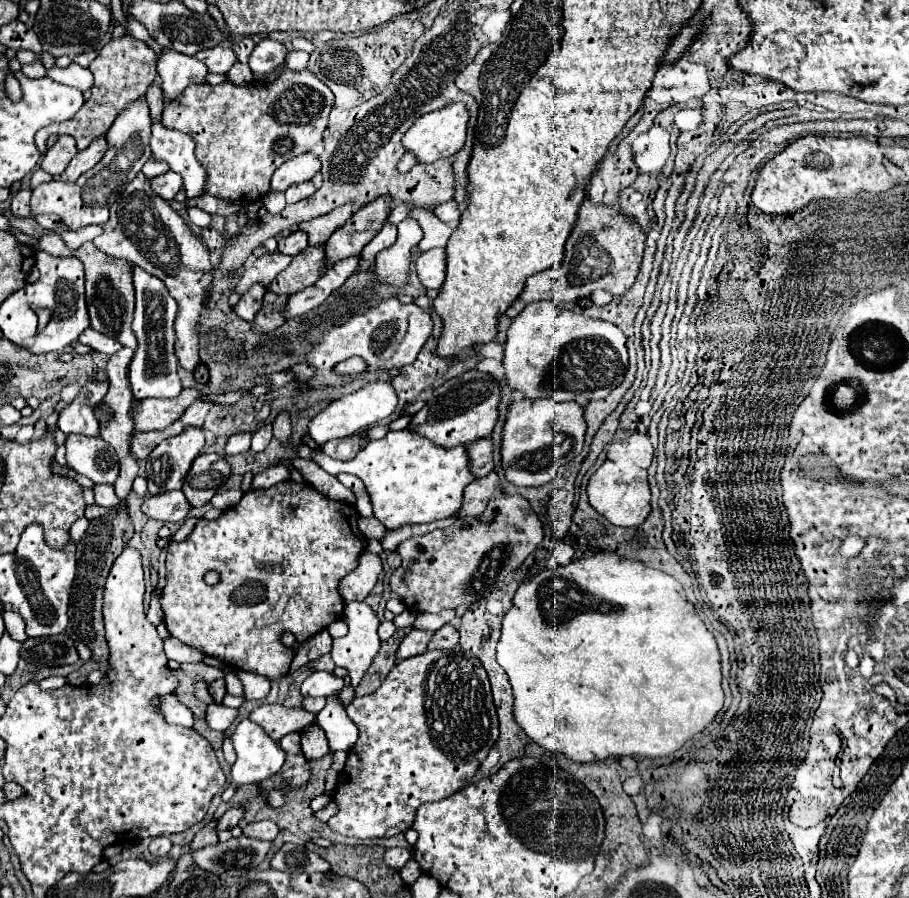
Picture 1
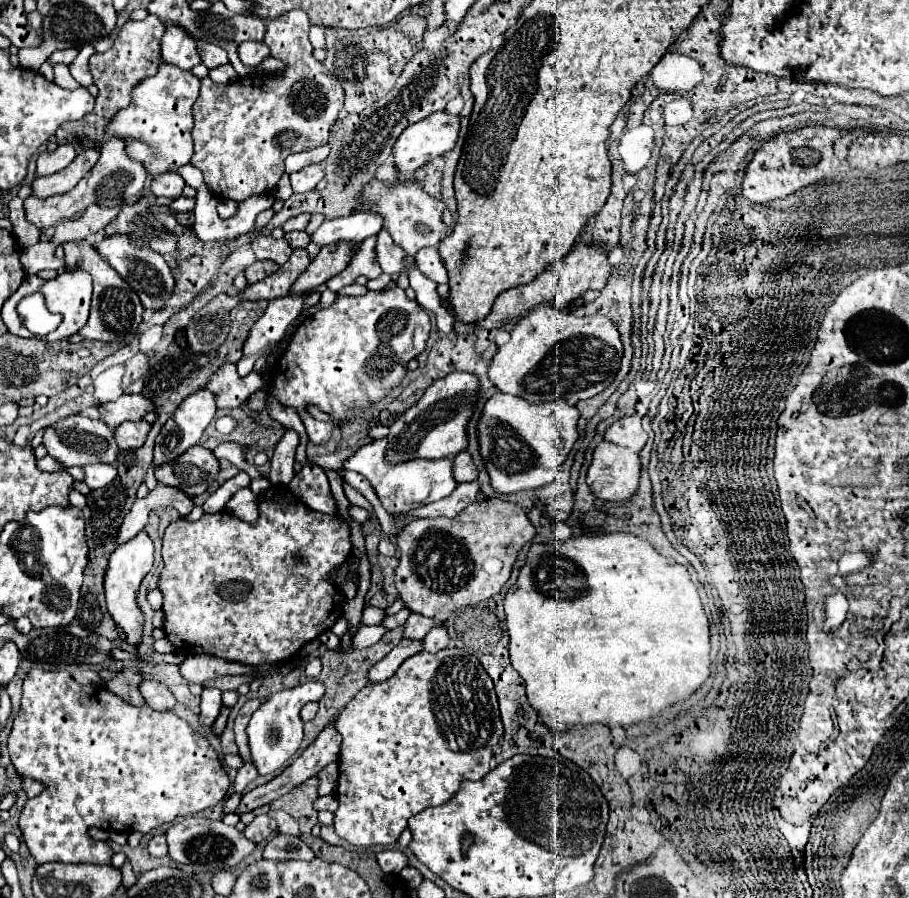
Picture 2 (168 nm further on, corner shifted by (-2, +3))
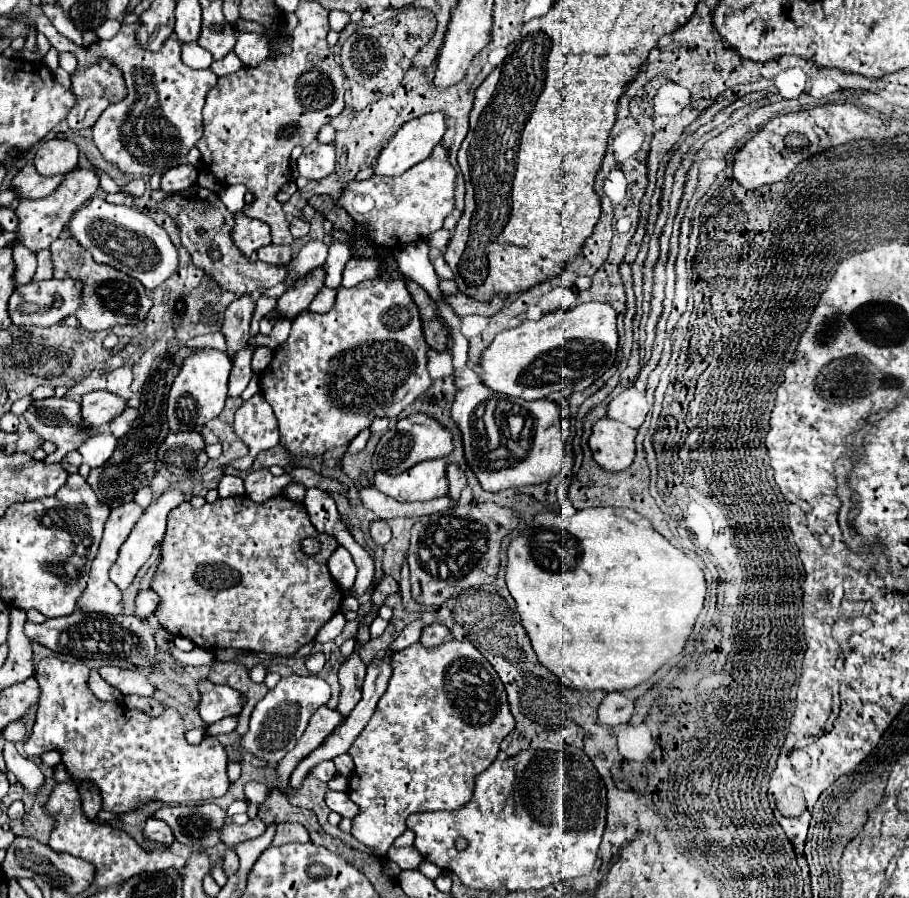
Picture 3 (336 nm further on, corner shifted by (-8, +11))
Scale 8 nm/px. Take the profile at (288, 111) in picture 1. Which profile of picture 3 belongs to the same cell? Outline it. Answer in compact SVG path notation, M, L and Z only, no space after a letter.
M299 1L295 15L299 17L299 23L291 35L291 55L285 57L267 57L257 67L243 67L233 75L219 77L217 85L207 93L205 107L203 107L203 125L205 133L197 141L197 149L201 151L201 161L205 167L227 185L241 183L249 189L253 195L253 203L243 207L243 213L247 217L255 217L265 221L271 227L271 243L275 245L291 245L293 237L289 233L289 223L285 221L283 205L277 201L279 189L291 179L291 167L289 157L291 149L297 145L309 145L317 139L317 133L323 125L327 125L333 117L337 117L345 103L345 77L341 71L341 65L333 59L329 53L329 45L325 41L329 27L327 27L327 15L319 3L315 1Z

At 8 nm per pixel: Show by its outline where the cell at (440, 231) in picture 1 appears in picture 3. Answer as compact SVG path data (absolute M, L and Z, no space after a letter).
M437 145L425 161L413 165L403 175L381 177L373 175L367 181L353 181L341 197L339 205L355 221L371 221L367 237L377 247L397 247L413 241L425 241L431 233L443 227L443 219L455 209L453 203L455 169L443 145Z

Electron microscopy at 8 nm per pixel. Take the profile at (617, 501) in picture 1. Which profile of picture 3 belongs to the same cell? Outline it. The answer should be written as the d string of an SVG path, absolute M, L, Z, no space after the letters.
M601 419L593 425L593 435L589 439L589 449L597 465L609 473L619 473L633 465L635 457L635 435L637 431L613 421Z

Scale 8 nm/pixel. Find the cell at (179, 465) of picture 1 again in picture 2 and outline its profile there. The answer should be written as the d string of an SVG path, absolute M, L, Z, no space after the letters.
M201 387L195 393L191 393L189 397L185 397L183 403L175 409L175 413L165 421L161 433L155 441L155 461L153 461L153 465L173 461L175 457L179 457L179 453L185 453L191 445L199 443L199 439L201 439L203 431L207 429L207 425L215 419L215 413L217 413L215 395L207 387Z

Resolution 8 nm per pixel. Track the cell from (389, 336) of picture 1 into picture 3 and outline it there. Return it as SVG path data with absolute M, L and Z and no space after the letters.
M379 277L379 279L373 279L373 281L361 281L359 285L355 285L351 289L339 287L337 289L335 305L333 305L333 309L329 313L319 315L319 313L303 311L301 315L295 317L289 339L281 347L275 349L275 357L273 357L271 365L261 373L261 393L265 395L269 405L273 407L275 417L279 421L279 431L281 431L281 441L279 443L287 451L297 455L297 457L301 457L301 455L323 455L331 447L339 447L339 445L345 445L345 443L353 441L357 437L357 433L361 429L369 427L375 417L395 419L409 403L413 403L417 397L421 397L429 389L429 385L431 385L431 377L427 373L427 349L429 349L429 345L425 341L425 335L423 335L423 325L421 325L419 309L415 305L415 301L411 299L405 281L401 281L401 279L385 281L385 279Z

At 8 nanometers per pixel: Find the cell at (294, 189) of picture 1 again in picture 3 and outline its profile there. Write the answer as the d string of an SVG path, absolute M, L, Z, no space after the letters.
M319 141L309 143L301 157L297 159L299 175L305 179L323 179L335 167L335 149L333 145L325 145Z

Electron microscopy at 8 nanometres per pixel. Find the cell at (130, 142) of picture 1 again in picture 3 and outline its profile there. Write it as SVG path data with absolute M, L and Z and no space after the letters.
M75 169L69 175L65 175L65 181L45 199L19 199L17 205L17 217L19 217L19 239L23 241L25 247L29 247L31 251L41 251L47 249L63 231L63 227L67 225L69 217L81 207L85 205L95 191L99 189L99 175L95 173L95 169Z

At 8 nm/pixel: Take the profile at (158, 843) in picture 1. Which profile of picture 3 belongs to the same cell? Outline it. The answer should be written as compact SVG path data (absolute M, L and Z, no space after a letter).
M147 819L147 823L145 823L145 835L149 839L153 839L153 841L165 843L167 847L175 841L169 825L165 821L161 821L161 819Z

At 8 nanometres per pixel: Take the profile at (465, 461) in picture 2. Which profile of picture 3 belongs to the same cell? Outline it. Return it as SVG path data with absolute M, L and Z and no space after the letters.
M449 463L447 465L447 477L449 477L449 497L453 497L455 501L459 501L461 491L467 487L465 471L457 463Z

